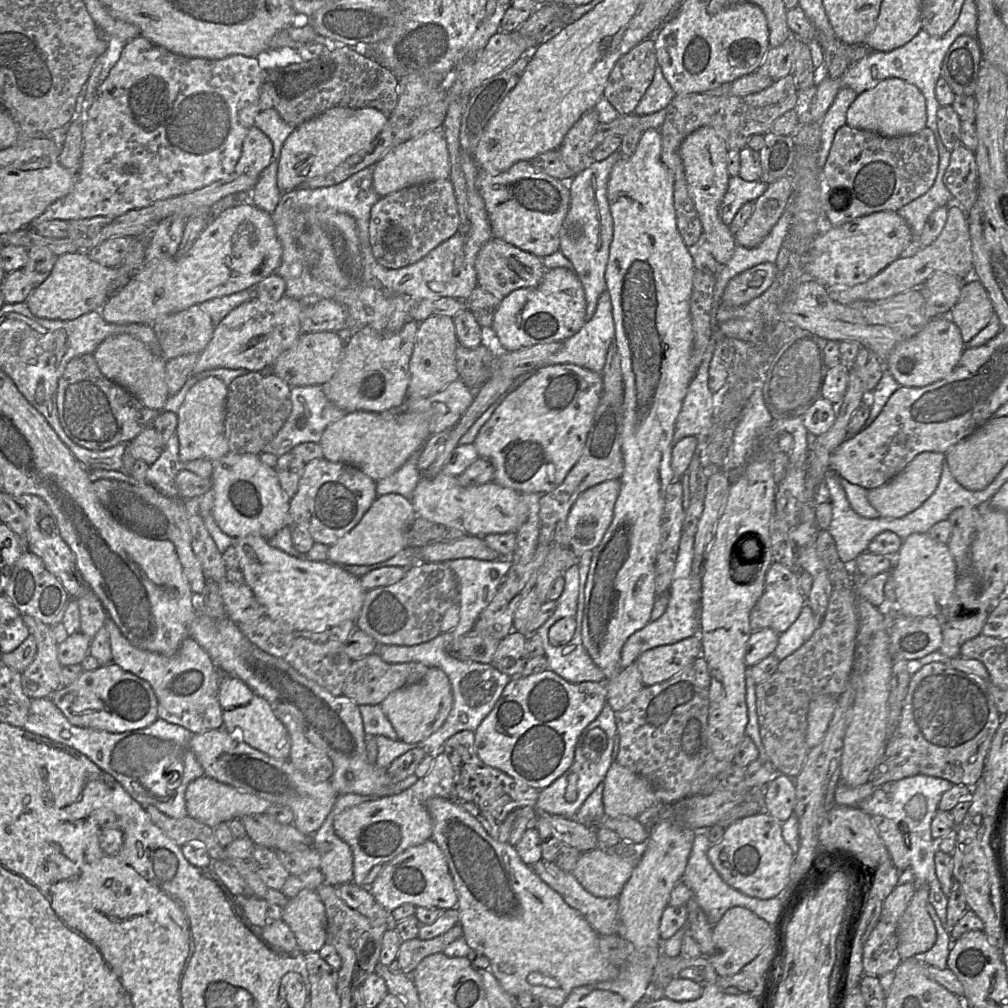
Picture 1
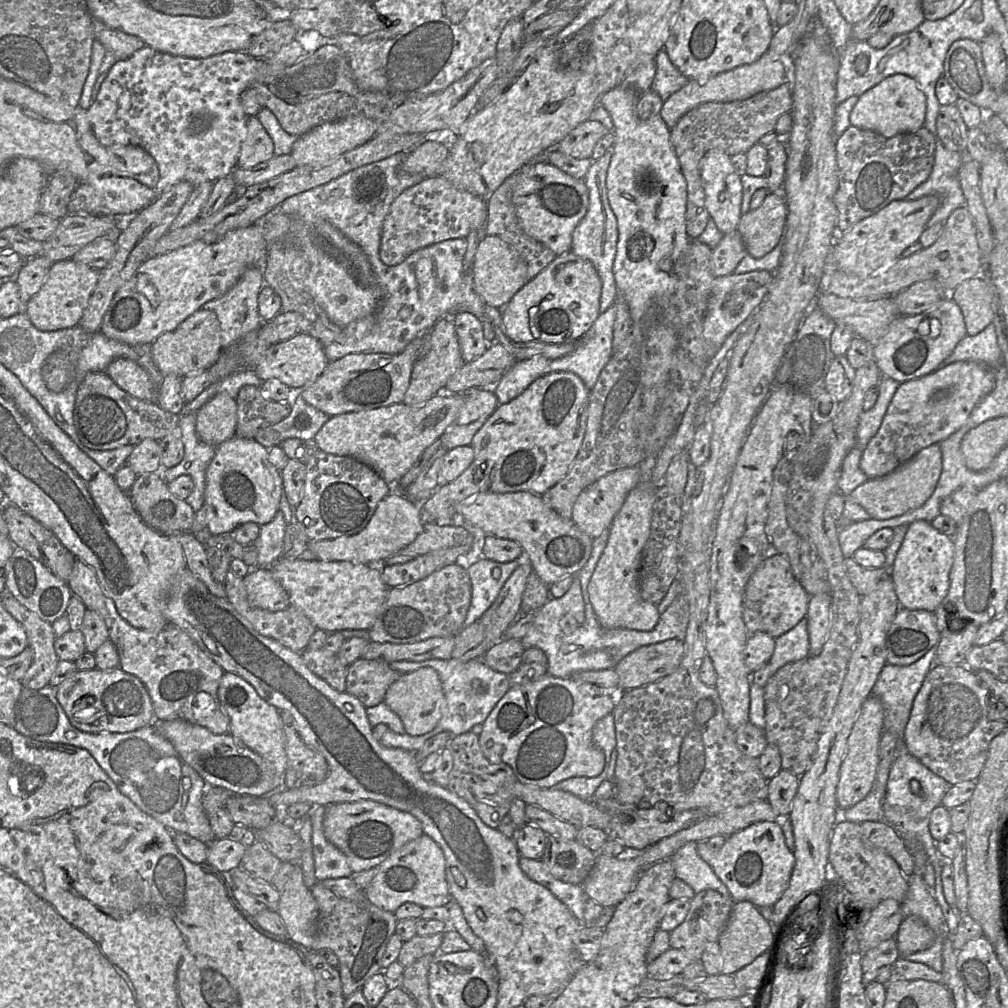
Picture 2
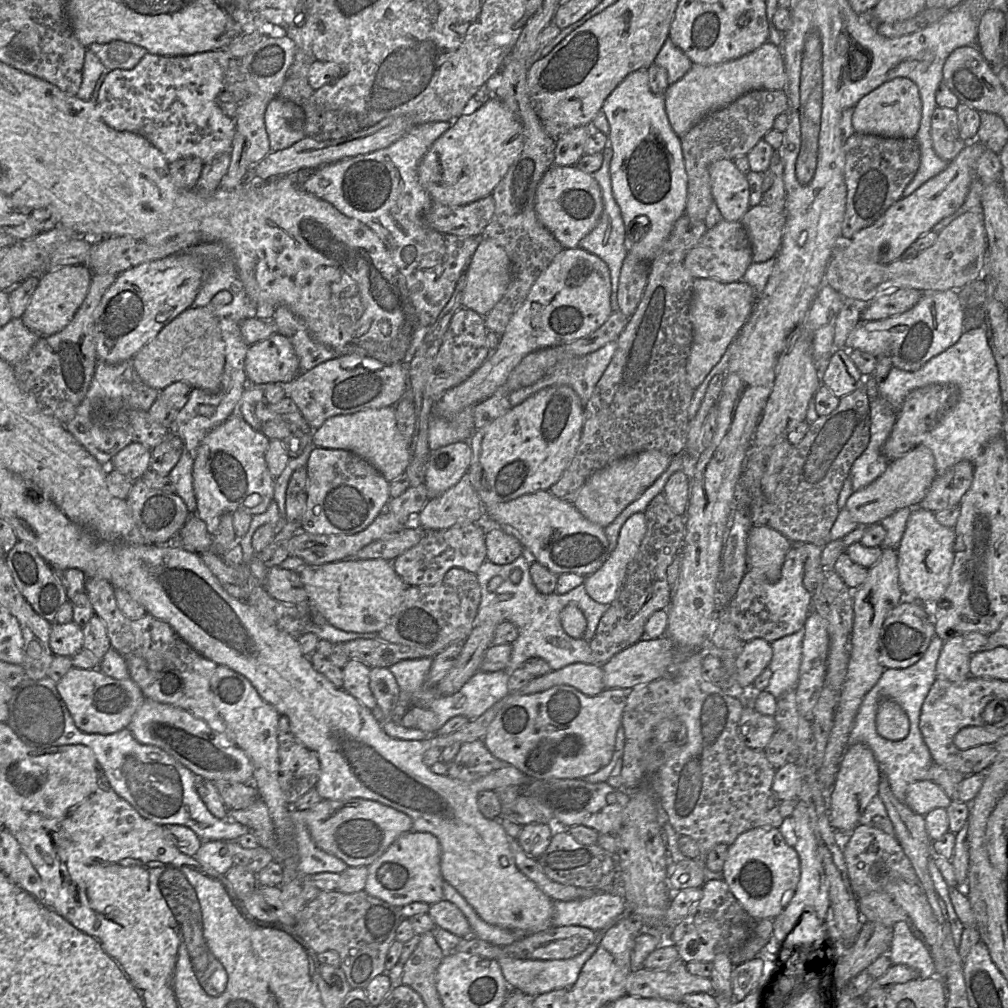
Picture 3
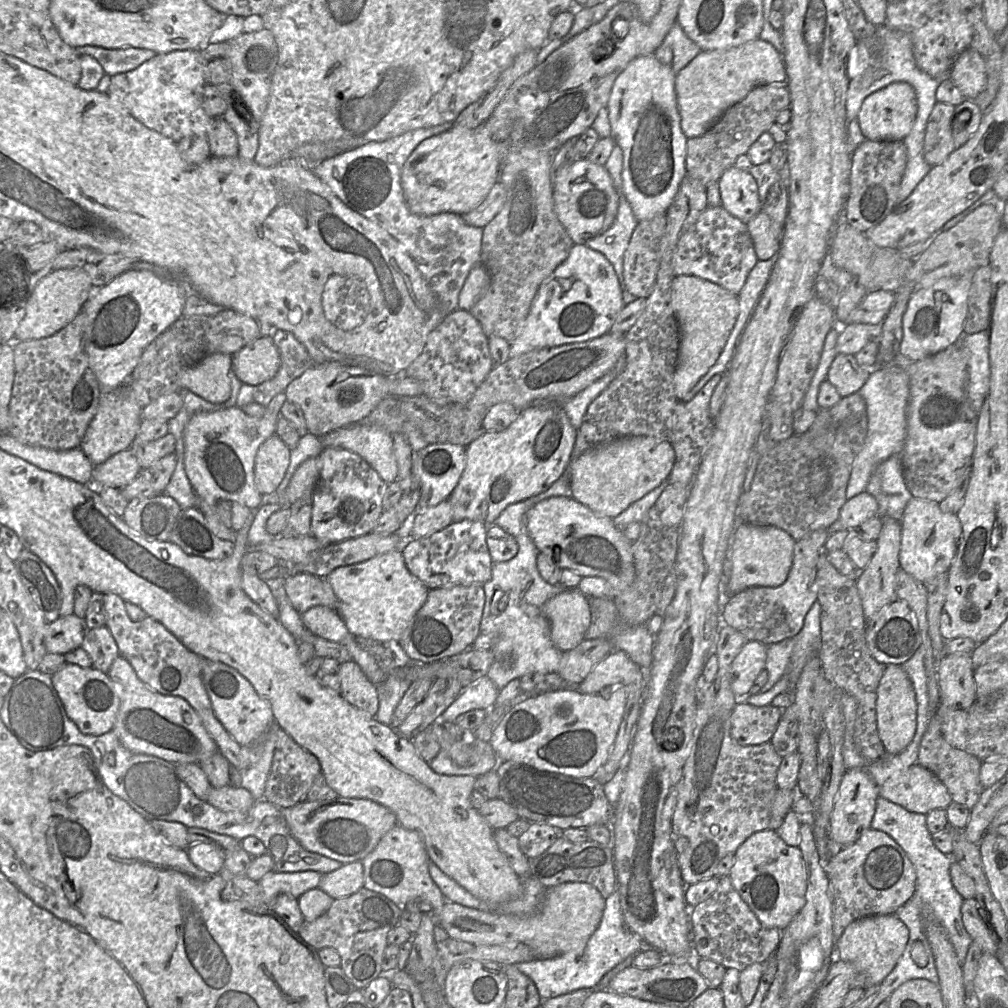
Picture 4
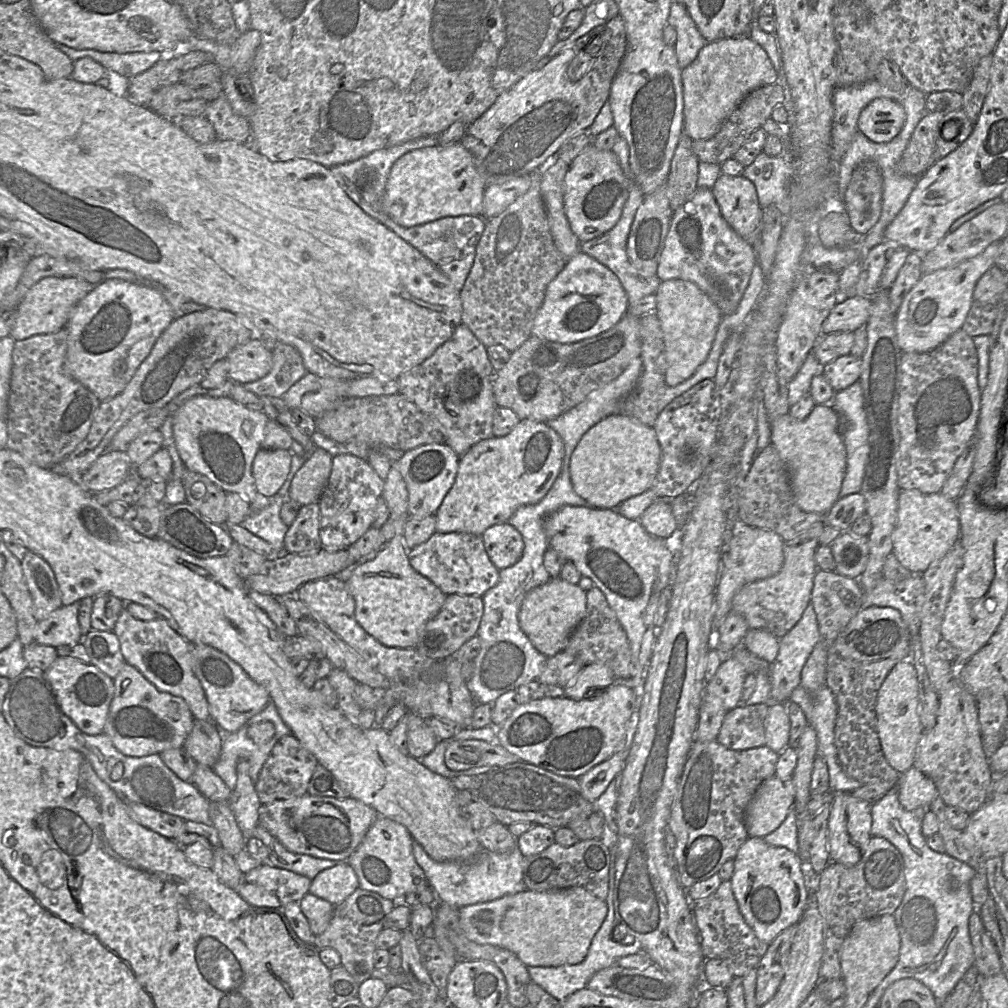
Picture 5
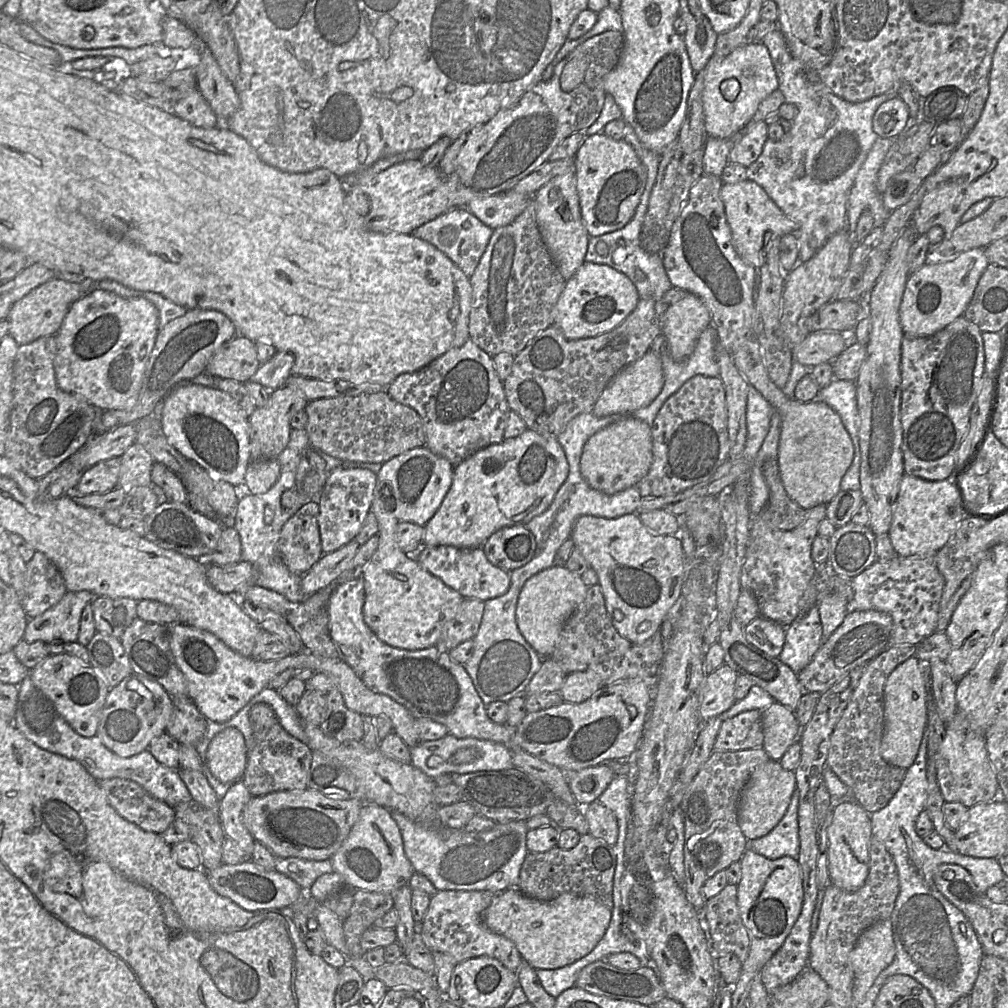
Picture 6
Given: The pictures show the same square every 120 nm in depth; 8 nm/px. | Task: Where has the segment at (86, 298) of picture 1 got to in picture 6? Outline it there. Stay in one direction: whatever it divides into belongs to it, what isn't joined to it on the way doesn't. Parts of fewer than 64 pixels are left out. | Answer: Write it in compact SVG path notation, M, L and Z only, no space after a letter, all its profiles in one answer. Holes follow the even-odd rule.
M56 277L37 286L17 301L11 308L8 317L9 332L18 345L29 344L40 337L54 336L70 306L85 294L84 288L78 282L67 281Z

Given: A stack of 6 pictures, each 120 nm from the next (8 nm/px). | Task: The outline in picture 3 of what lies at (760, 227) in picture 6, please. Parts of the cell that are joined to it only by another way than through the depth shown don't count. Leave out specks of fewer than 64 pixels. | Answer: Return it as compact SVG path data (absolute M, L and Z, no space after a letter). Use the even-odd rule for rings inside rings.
M721 159L709 166L713 201L716 203L724 220L740 221L750 208L750 190L746 175L741 173L733 160Z

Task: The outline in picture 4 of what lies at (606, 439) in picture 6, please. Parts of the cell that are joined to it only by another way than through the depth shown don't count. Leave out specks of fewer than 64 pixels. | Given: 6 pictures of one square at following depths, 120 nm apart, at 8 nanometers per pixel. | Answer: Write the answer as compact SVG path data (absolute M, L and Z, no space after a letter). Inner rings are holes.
M631 436L595 446L569 463L571 495L591 511L615 518L669 476L675 451L670 442L650 436Z

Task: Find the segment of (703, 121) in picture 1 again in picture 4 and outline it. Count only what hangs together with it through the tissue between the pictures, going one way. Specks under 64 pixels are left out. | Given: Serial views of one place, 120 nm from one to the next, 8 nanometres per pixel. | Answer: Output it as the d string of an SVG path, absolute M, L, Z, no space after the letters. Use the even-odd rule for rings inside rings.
M767 84L753 88L749 94L731 106L702 136L688 138L686 144L686 173L707 186L718 182L737 158L746 154L751 145L776 123L779 112L790 108L791 97L787 84Z

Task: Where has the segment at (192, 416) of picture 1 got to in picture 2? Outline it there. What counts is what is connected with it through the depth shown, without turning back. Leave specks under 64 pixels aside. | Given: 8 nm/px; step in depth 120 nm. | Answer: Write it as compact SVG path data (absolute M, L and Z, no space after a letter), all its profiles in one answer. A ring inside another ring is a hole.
M218 393L196 412L199 438L217 447L235 436L237 403L227 393Z

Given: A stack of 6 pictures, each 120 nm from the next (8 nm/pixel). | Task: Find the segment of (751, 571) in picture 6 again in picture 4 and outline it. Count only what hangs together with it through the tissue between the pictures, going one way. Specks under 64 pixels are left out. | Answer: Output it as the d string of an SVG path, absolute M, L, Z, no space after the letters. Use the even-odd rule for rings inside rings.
M816 530L795 541L792 564L786 580L778 587L749 587L734 595L721 609L722 624L739 631L747 641L770 645L793 638L801 630L804 618L817 600L815 583L818 556L824 552L828 530Z

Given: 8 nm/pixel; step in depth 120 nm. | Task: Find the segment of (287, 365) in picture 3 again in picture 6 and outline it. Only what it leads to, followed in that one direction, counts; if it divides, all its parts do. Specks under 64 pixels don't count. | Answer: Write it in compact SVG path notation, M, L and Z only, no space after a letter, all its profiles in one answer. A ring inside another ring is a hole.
M236 335L214 353L207 364L206 372L215 378L246 383L260 366L256 343L247 337Z

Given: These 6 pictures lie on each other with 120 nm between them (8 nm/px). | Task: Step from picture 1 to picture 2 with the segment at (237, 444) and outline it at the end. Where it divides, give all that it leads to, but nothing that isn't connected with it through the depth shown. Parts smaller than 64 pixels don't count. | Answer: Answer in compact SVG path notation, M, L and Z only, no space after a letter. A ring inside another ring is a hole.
M245 385L237 397L237 425L235 436L254 439L255 435L270 425L286 418L292 410L292 400L273 401L264 397L260 386Z

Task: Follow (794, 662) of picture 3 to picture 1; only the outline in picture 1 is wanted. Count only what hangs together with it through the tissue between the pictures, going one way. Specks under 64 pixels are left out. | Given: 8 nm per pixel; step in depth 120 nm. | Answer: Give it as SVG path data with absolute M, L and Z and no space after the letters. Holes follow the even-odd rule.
M806 603L794 623L779 635L773 654L782 661L800 648L812 636L820 623Z

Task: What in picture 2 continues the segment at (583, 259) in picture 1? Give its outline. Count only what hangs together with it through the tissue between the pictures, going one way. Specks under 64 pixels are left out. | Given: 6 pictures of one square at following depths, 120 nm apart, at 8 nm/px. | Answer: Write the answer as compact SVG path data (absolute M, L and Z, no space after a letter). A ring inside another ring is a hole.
M612 147L600 158L592 161L592 164L583 179L589 191L589 204L585 216L573 231L571 246L571 251L574 254L590 261L597 270L602 283L600 313L606 311L609 306L615 303L617 298L613 263L618 241L618 226L615 214L609 205L606 192L606 175L611 156Z

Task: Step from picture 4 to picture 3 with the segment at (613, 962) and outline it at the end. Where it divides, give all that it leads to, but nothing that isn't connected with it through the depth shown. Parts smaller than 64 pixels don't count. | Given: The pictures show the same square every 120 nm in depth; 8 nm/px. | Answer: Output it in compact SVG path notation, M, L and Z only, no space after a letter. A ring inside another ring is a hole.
M596 932L595 941L583 952L569 959L524 960L504 957L497 961L509 987L532 997L557 989L570 989L576 982L583 965L596 951L601 941L601 934L602 932Z

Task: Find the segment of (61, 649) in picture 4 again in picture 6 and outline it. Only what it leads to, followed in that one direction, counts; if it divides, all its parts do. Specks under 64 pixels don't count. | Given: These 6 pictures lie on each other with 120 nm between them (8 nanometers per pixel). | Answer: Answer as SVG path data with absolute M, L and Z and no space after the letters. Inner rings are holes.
M87 590L66 591L56 605L28 620L24 640L46 644L78 642L82 611L94 598L95 595Z

